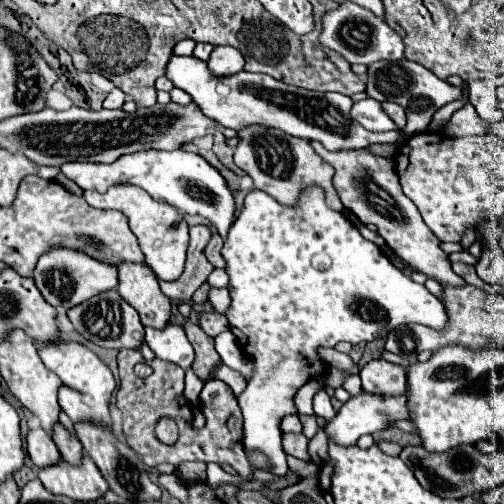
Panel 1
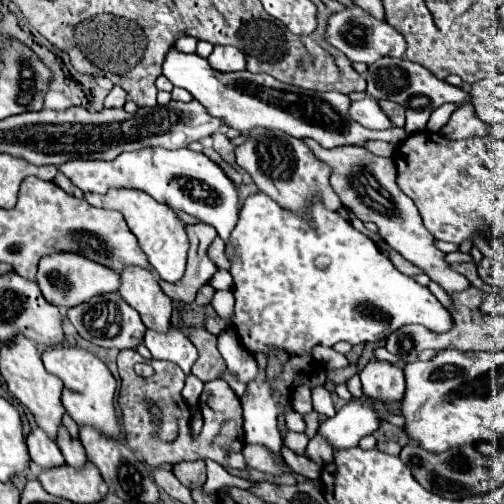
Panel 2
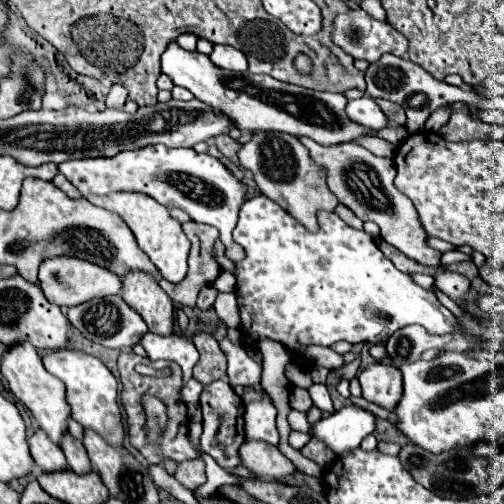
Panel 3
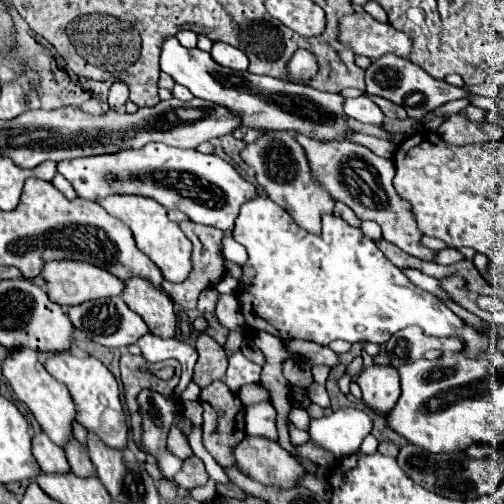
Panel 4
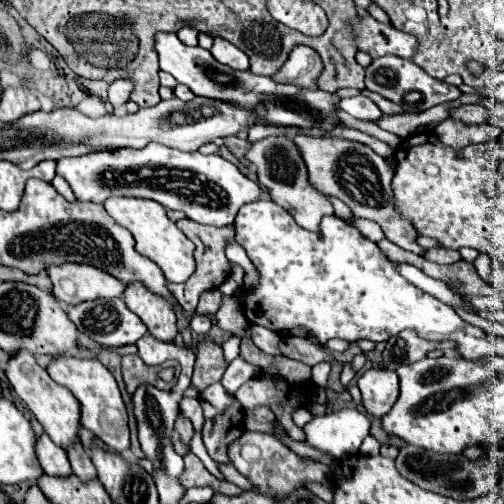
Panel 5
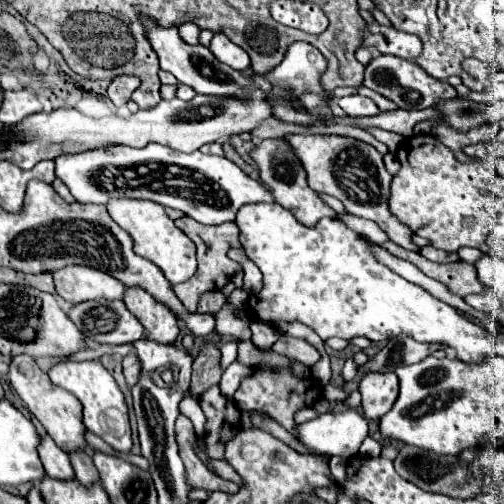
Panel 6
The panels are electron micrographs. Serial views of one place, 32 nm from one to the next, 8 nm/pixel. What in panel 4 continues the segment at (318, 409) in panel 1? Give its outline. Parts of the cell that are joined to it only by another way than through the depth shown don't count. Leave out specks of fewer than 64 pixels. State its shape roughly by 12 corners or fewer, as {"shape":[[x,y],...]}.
{"shape":[[320,384],[308,388],[308,396],[322,408],[330,406],[328,392]]}

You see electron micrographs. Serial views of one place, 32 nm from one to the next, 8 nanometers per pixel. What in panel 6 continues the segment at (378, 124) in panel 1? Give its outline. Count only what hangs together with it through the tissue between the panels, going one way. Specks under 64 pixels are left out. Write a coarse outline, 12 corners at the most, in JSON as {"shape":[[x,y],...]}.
{"shape":[[360,94],[338,98],[348,116],[374,116],[380,108]]}

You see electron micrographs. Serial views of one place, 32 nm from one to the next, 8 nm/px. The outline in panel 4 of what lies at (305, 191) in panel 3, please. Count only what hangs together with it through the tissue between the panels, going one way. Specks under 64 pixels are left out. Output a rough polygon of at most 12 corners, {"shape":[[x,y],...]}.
{"shape":[[288,132],[242,150],[256,182],[298,226],[320,232],[334,200]]}

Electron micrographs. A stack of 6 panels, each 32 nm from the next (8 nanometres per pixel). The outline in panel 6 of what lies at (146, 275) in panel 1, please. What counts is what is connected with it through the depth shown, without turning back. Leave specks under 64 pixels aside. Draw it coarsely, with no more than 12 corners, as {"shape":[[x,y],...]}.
{"shape":[[128,288],[126,308],[158,344],[178,338],[176,316],[142,288]]}

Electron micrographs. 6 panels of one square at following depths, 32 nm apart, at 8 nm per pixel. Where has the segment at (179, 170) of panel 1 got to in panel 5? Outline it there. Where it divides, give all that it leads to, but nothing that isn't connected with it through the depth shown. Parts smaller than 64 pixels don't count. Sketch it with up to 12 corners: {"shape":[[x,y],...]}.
{"shape":[[156,142],[60,158],[76,200],[232,224],[270,198],[222,156]]}

